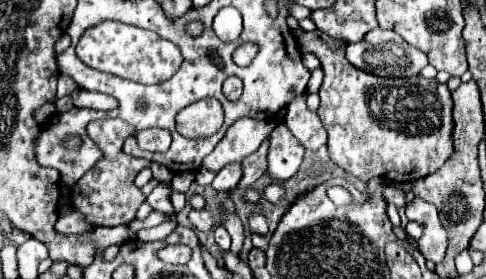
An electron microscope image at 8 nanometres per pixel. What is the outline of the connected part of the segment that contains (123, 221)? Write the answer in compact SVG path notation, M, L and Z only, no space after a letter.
M118 118L90 122L88 134L102 150L102 158L94 164L92 170L84 174L84 178L78 180L78 184L70 188L70 204L86 218L86 222L94 226L126 226L136 218L136 210L144 202L144 194L134 186L134 178L142 168L148 166L148 160L122 152L124 138L132 134L132 128Z

